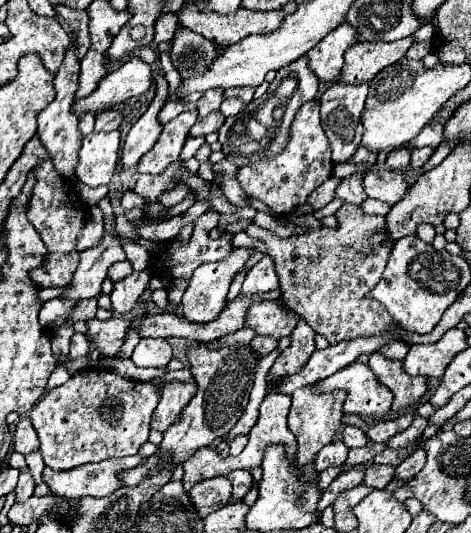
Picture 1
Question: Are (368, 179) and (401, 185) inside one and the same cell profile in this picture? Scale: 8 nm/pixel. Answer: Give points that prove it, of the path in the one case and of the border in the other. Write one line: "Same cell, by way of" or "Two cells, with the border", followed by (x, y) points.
Same cell, by way of (385, 186)

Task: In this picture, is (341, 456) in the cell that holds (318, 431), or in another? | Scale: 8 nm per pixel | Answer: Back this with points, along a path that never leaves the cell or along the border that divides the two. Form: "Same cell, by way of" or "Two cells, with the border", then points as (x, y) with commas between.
Two cells, with the border (314, 465), (315, 458), (318, 458), (319, 452), (327, 444), (331, 444), (331, 442), (334, 442), (337, 439)

